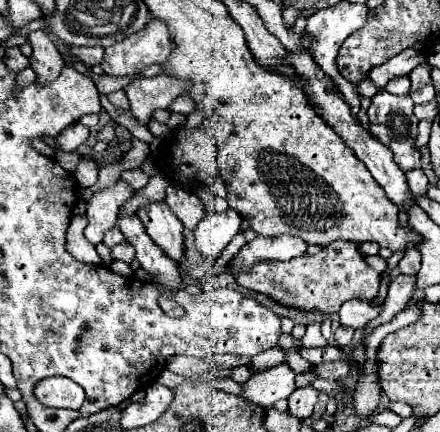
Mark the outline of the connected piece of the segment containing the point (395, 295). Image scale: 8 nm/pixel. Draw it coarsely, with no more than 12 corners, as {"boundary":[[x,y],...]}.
{"boundary":[[398,275],[388,287],[380,317],[368,323],[366,333],[390,321],[406,307],[414,277]]}

